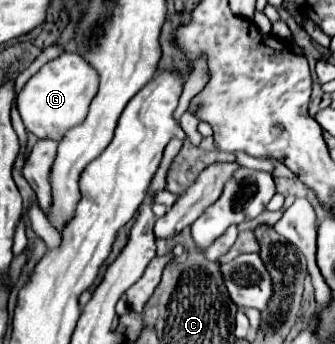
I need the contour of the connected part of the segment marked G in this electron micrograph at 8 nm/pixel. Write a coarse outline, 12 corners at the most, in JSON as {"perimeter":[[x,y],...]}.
{"perimeter":[[63,53],[17,99],[27,131],[59,143],[85,121],[97,71]]}

